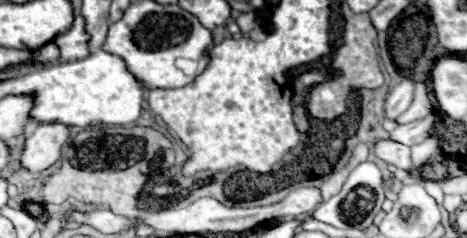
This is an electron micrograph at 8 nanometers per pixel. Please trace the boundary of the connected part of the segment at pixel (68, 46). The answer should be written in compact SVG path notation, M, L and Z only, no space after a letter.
M75 16L75 22L69 32L59 34L55 38L55 44L59 48L59 60L57 62L69 62L69 60L79 60L89 54L87 50L87 34L83 30L83 18Z

